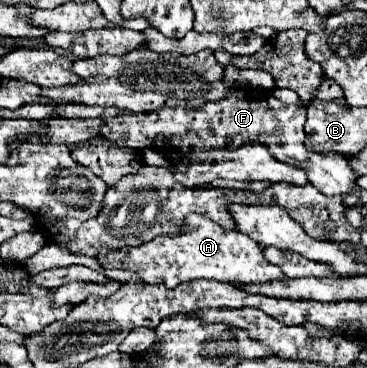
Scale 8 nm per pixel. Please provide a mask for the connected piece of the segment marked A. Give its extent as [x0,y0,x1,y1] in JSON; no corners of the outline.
[97,214,283,288]

